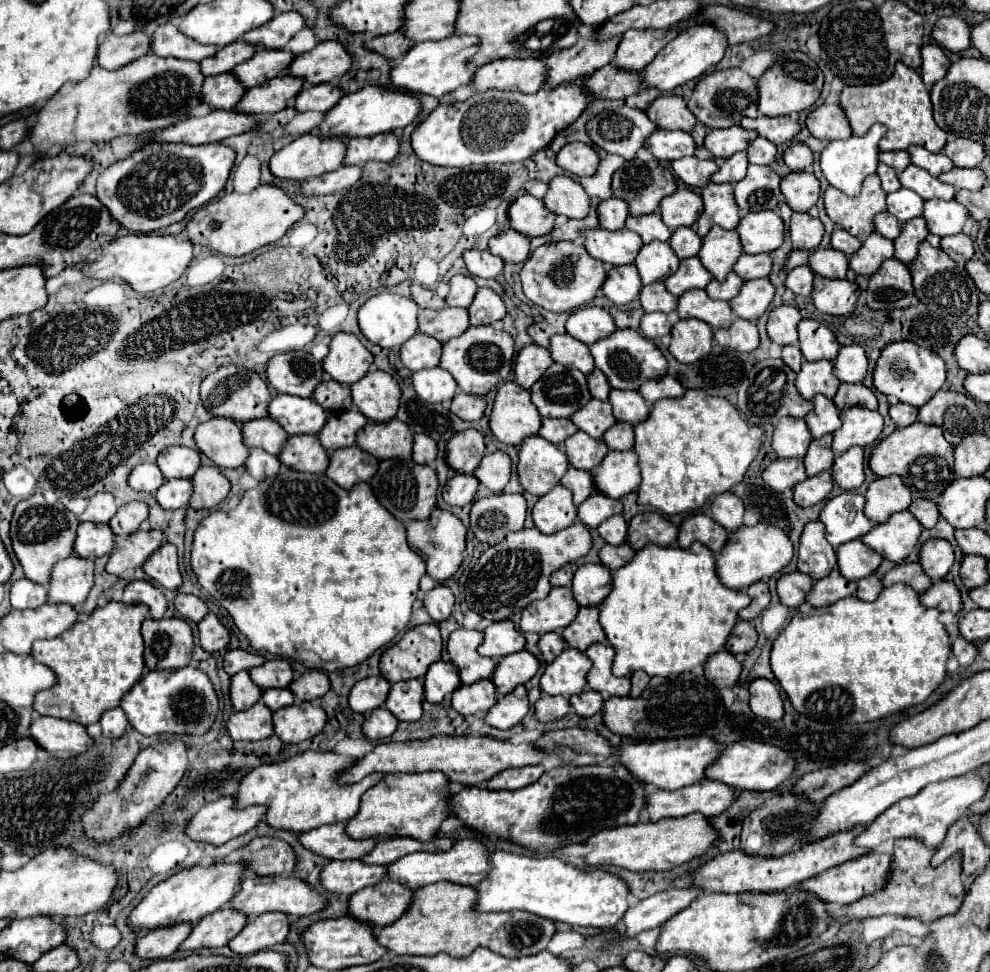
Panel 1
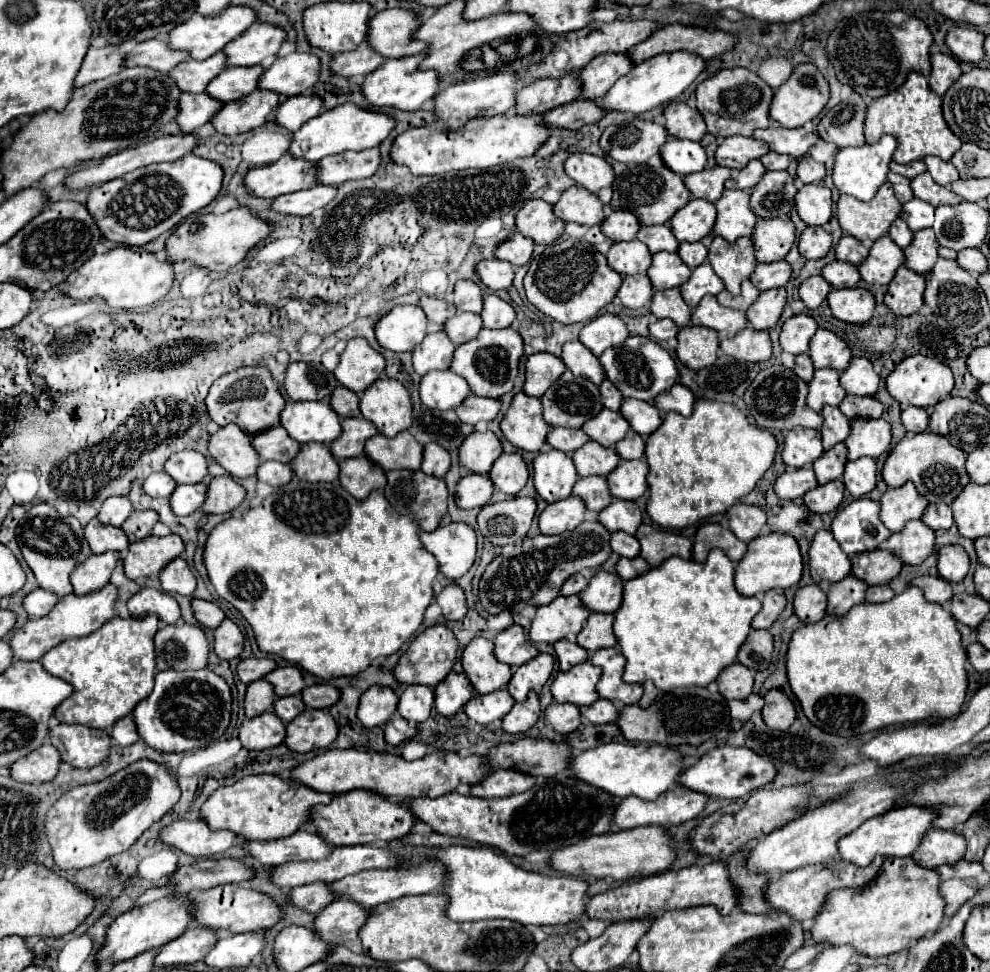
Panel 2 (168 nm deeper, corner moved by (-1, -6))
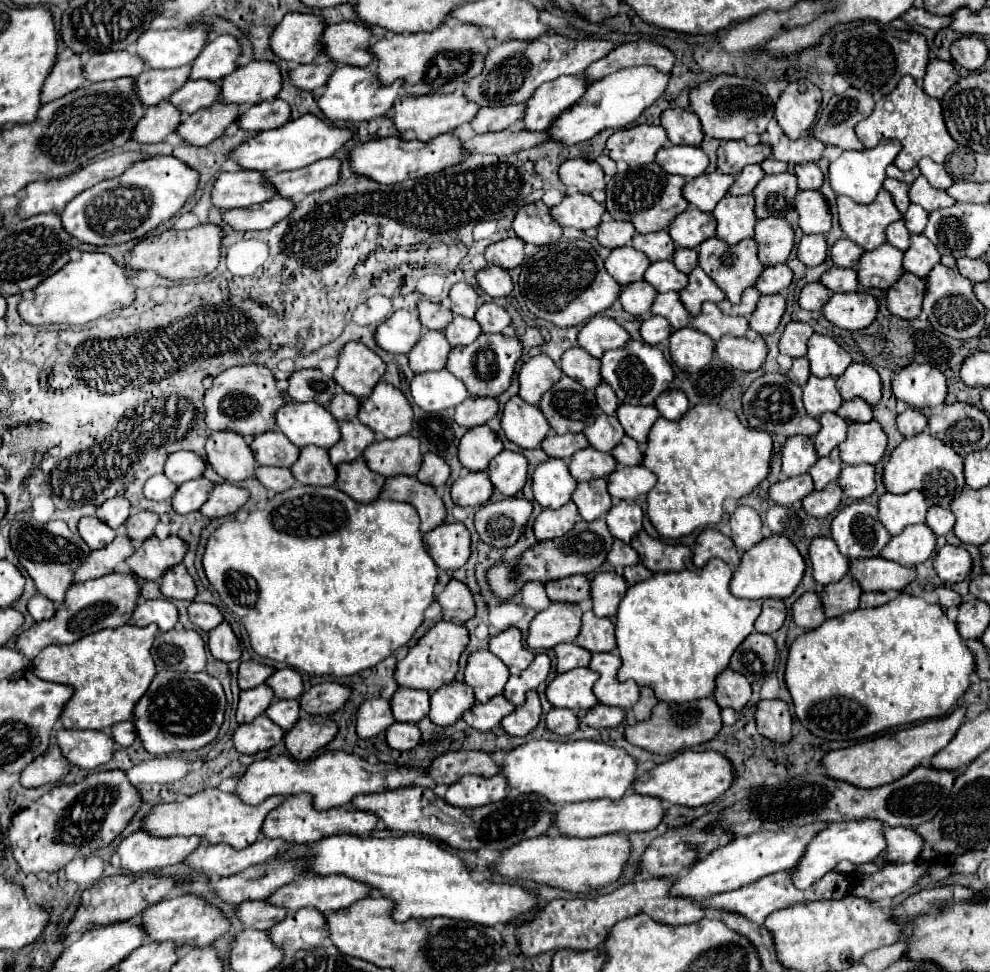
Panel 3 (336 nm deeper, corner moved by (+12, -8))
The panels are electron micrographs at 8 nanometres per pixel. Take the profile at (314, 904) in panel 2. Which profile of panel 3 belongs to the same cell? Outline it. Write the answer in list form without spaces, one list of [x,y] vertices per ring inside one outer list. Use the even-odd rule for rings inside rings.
[[[248,900],[240,906],[236,906],[236,916],[244,924],[244,928],[254,928],[254,930],[268,930],[276,922],[284,920],[286,910],[276,908],[266,904],[264,900]]]

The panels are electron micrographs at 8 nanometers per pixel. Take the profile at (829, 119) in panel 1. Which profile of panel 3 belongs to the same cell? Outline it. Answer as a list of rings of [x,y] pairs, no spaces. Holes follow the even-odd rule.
[[[848,88],[840,96],[832,96],[814,126],[814,136],[824,144],[844,150],[862,150],[862,142],[854,134],[854,126],[868,118],[874,108],[874,98],[858,88]]]

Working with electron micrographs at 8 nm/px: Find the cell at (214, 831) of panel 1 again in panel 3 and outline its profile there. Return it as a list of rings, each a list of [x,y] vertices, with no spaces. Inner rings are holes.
[[[134,832],[116,846],[114,854],[120,860],[122,870],[140,874],[182,862],[200,842],[202,840],[198,836],[156,838],[146,832]]]

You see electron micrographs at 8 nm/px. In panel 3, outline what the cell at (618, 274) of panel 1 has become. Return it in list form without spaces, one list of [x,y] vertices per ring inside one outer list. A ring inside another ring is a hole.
[[[638,280],[638,282],[622,288],[620,302],[628,314],[644,316],[646,312],[650,312],[656,296],[658,296],[658,292],[652,288],[652,284],[648,284],[646,280]]]

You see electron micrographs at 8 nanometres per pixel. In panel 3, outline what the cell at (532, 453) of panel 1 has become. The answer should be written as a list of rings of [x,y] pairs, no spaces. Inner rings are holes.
[[[548,458],[546,462],[538,464],[532,480],[536,502],[550,510],[556,510],[570,502],[572,492],[578,484],[570,474],[568,464],[560,458]]]

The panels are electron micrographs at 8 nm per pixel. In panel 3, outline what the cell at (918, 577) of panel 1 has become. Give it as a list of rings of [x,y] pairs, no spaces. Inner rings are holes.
[[[936,588],[936,594],[938,594],[938,602],[942,608],[958,608],[962,604],[962,598],[958,592],[954,592],[952,588]]]

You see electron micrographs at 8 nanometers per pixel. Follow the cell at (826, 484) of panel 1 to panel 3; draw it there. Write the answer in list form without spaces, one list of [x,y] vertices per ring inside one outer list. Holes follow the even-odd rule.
[[[832,482],[824,490],[820,490],[820,492],[814,490],[812,494],[808,494],[808,498],[802,500],[802,506],[810,516],[824,518],[824,516],[836,512],[840,502],[842,502],[842,488],[836,482]]]

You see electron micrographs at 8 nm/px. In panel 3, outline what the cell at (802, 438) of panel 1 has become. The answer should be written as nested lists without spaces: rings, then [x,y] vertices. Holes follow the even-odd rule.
[[[792,436],[782,448],[782,472],[788,478],[806,474],[816,464],[818,454],[814,442],[808,436]]]

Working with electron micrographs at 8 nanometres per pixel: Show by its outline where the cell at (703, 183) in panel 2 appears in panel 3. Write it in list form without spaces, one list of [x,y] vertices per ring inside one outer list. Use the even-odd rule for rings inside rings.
[[[714,172],[714,174],[702,174],[690,182],[686,182],[684,186],[684,198],[704,210],[704,212],[712,212],[716,208],[716,204],[728,194],[728,188],[734,184],[734,178],[722,172]]]

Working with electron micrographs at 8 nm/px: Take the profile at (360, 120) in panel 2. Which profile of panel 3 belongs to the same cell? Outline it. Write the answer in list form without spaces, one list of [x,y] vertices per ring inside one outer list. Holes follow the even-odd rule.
[[[306,114],[298,120],[290,120],[288,124],[280,126],[280,128],[264,130],[264,132],[256,134],[254,138],[238,144],[236,148],[232,148],[232,152],[228,152],[228,160],[236,162],[242,170],[258,170],[258,172],[266,172],[266,174],[298,170],[298,168],[314,164],[322,158],[330,158],[350,138],[352,138],[352,132],[348,128],[330,126],[328,122],[324,122],[312,114]]]

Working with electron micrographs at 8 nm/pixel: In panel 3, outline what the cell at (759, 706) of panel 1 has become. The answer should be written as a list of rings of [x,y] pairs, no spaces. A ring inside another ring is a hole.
[[[760,700],[756,710],[758,732],[778,744],[792,740],[792,714],[782,700]]]

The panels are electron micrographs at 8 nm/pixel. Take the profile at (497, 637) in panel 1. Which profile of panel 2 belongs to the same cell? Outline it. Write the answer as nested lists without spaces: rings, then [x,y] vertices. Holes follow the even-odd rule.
[[[513,624],[509,628],[505,628],[497,638],[495,638],[495,650],[493,650],[495,658],[499,658],[499,662],[509,664],[511,668],[521,666],[523,662],[531,660],[533,656],[537,656],[537,648],[535,644],[527,638],[527,634],[523,632],[521,626]]]

